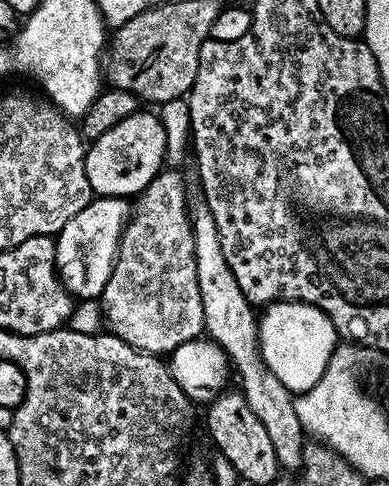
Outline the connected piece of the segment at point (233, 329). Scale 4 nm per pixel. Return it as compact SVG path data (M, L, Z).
M205 203L192 206L192 254L198 271L198 287L202 297L204 330L212 342L228 355L232 368L239 371L241 393L272 438L280 468L298 470L303 463L307 435L295 412L294 394L265 365L259 349L258 316L254 306L241 292L225 261L222 234Z

